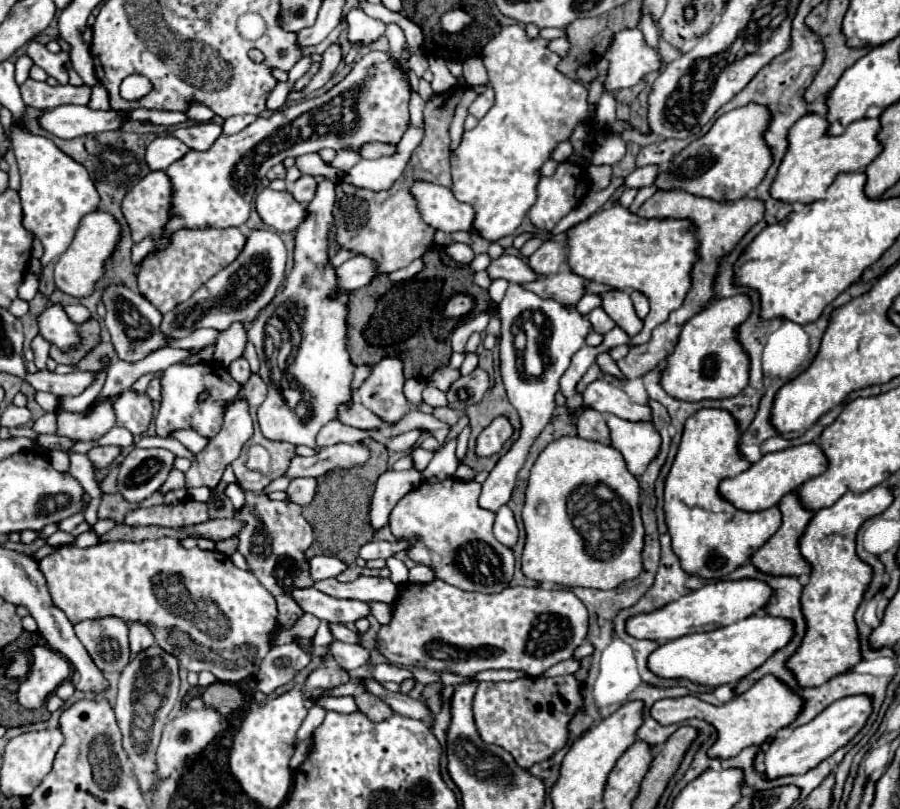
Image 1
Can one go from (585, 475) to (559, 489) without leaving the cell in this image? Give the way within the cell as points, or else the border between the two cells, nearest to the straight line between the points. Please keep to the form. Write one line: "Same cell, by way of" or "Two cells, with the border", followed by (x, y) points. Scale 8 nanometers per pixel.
Same cell, by way of (572, 481)

